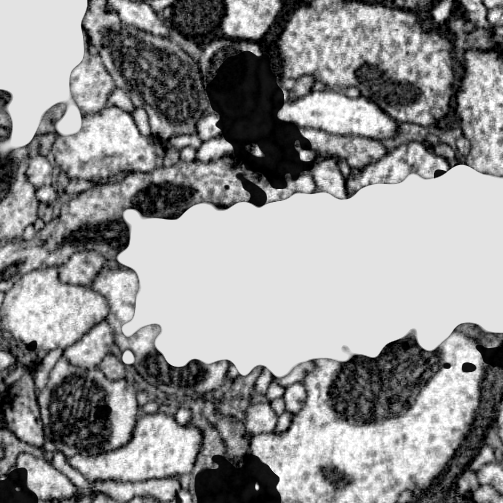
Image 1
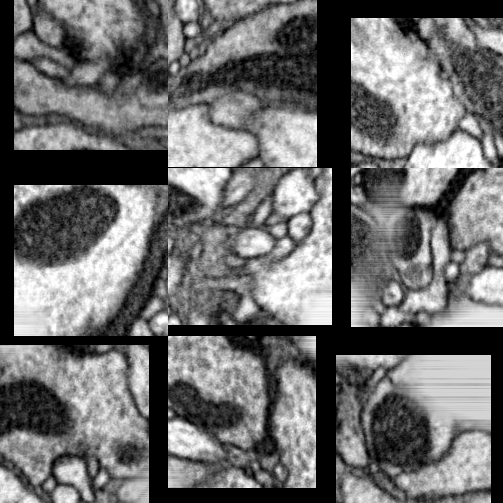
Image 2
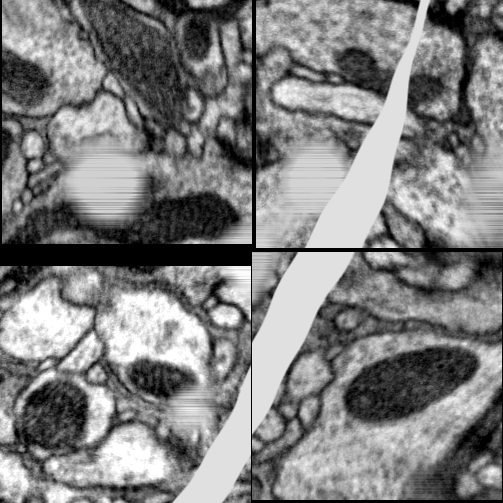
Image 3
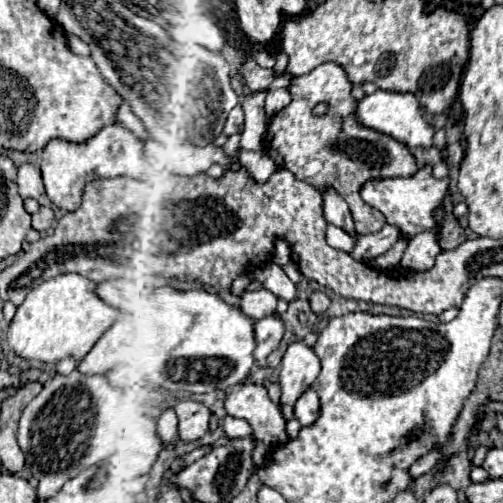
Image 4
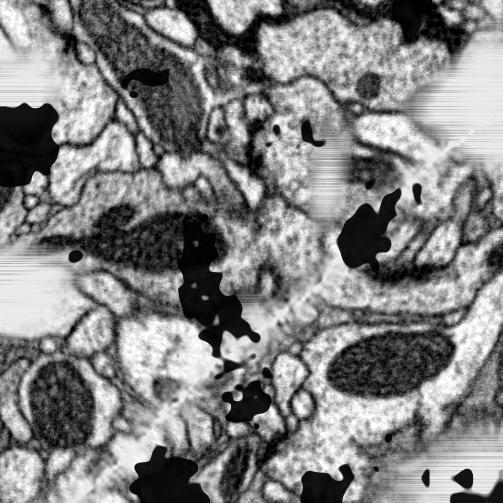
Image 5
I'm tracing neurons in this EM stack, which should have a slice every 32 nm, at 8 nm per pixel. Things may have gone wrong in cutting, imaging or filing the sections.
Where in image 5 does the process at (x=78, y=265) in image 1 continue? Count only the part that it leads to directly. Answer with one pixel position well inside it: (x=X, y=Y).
(x=105, y=288)

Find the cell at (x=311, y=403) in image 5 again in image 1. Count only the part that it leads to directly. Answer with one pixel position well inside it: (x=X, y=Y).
(x=295, y=395)

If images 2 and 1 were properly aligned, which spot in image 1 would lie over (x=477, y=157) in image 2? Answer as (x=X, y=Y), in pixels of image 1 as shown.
(x=133, y=135)

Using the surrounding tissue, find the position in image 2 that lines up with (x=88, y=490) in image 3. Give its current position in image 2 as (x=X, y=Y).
(x=434, y=502)

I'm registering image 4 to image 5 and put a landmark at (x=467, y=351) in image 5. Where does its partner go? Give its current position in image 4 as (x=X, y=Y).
(x=464, y=347)

